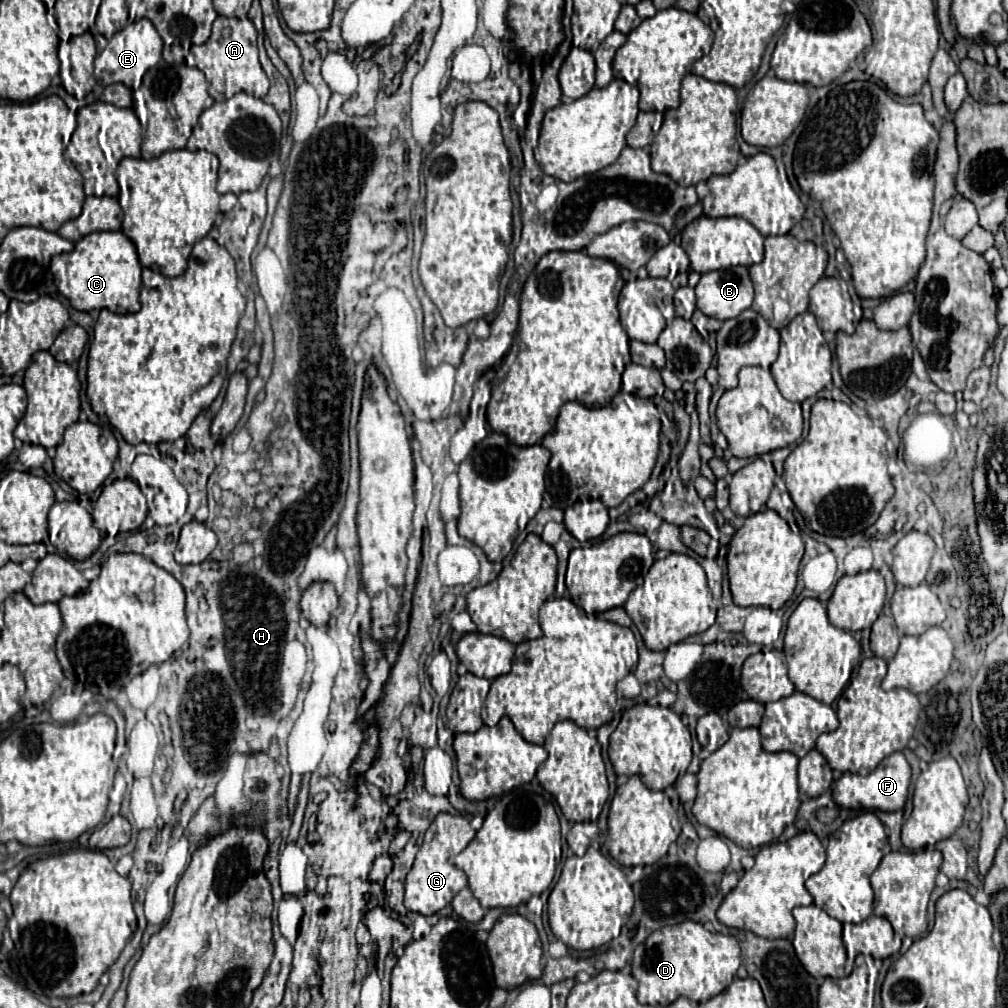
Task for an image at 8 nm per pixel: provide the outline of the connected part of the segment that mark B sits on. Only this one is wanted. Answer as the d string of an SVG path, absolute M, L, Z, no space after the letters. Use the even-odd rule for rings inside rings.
M746 266L706 272L694 290L698 308L716 320L736 318L754 300L754 286Z

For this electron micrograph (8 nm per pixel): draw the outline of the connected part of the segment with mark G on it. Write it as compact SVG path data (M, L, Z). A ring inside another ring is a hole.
M442 812L442 814L438 814L434 818L434 822L430 824L430 828L424 834L424 842L422 842L418 854L416 854L414 866L410 868L410 872L406 876L404 906L408 910L424 914L424 916L436 914L438 910L442 910L446 904L452 902L456 892L460 892L468 884L466 874L460 868L456 868L450 862L450 858L460 854L470 844L474 834L476 834L474 828L460 814L446 814L446 812Z

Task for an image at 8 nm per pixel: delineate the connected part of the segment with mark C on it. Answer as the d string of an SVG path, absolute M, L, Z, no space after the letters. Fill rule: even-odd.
M92 232L74 244L74 250L68 254L58 254L52 258L50 270L54 274L54 284L58 286L60 294L70 300L76 310L90 312L90 310L110 310L114 314L132 314L140 310L140 272L142 266L138 262L136 246L128 240L124 232Z

